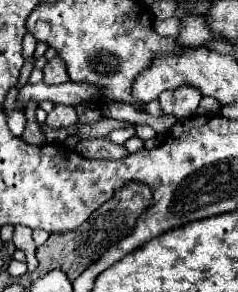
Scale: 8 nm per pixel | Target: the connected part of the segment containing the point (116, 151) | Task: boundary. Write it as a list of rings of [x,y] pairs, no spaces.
[[[87,138],[81,140],[75,150],[85,156],[85,158],[125,158],[129,156],[129,152],[123,146],[117,146],[113,142],[109,142],[107,138]]]

